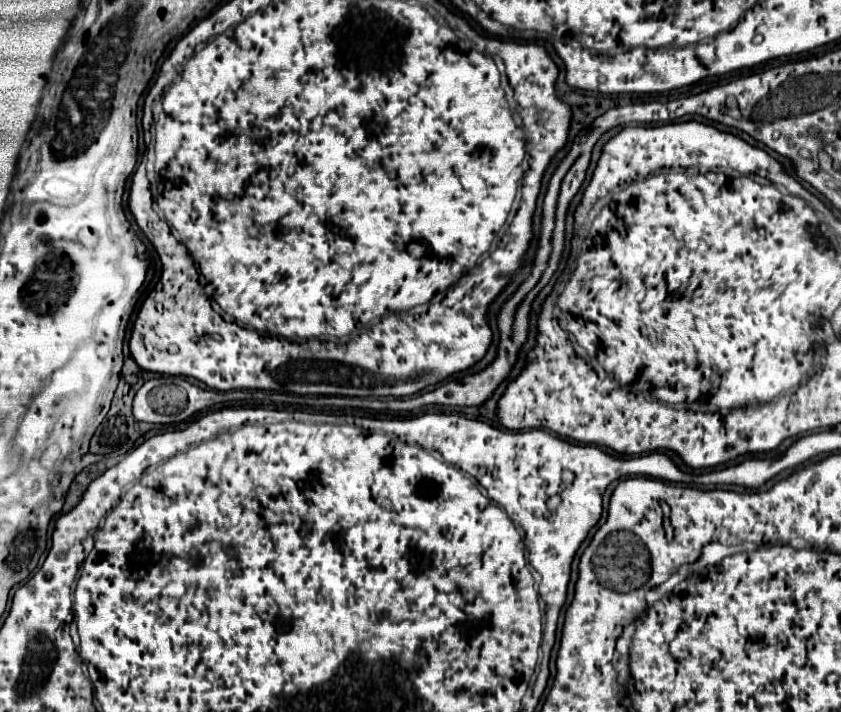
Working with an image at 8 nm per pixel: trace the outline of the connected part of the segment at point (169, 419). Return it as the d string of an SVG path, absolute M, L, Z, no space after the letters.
M154 377L148 379L140 391L134 397L134 417L138 421L146 421L146 423L170 425L180 423L191 418L199 411L208 409L212 403L216 403L216 393L212 389L204 389L198 385L190 383L190 381L181 379L180 377Z

